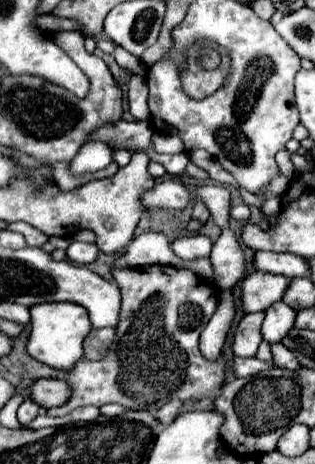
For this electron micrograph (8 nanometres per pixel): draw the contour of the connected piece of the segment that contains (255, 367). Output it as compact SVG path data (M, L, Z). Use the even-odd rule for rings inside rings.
M233 358L233 372L235 376L253 376L265 368L273 366L273 362L261 362L257 358Z

